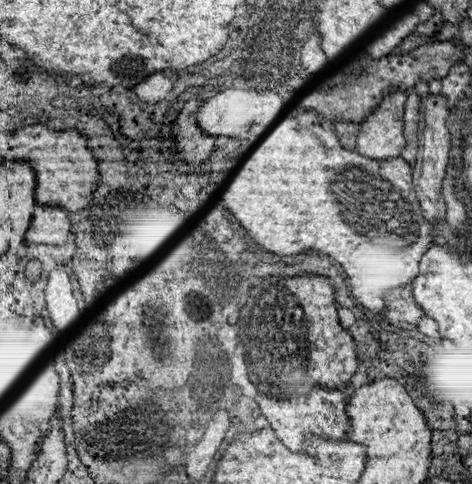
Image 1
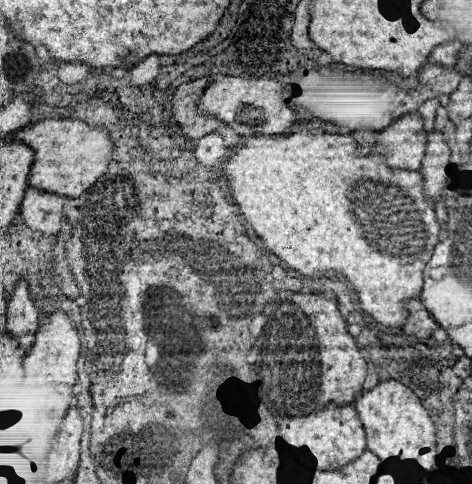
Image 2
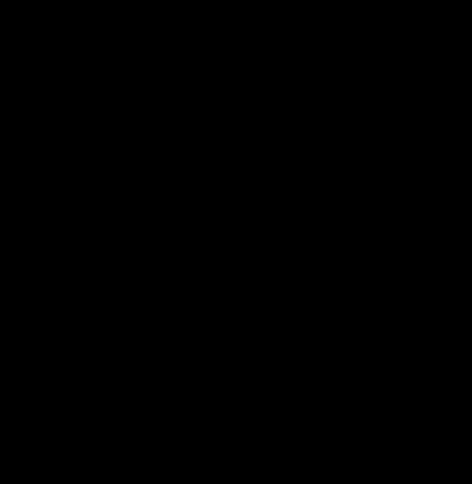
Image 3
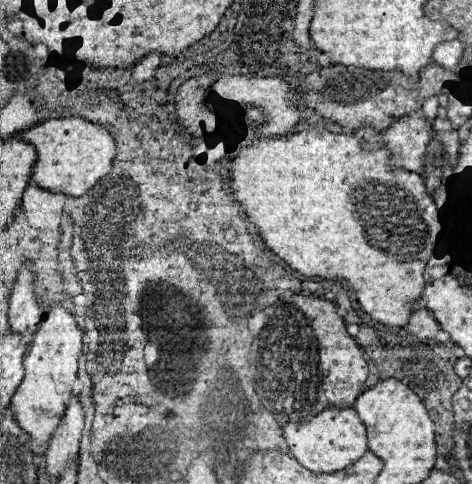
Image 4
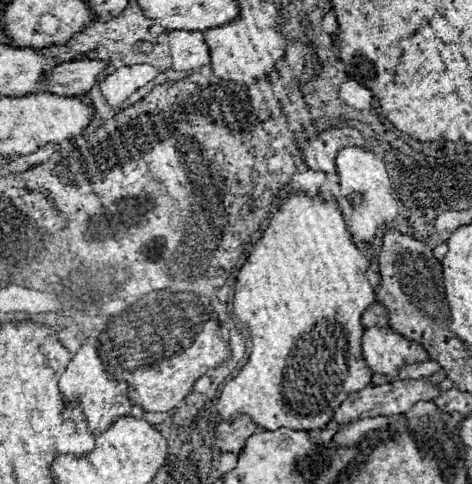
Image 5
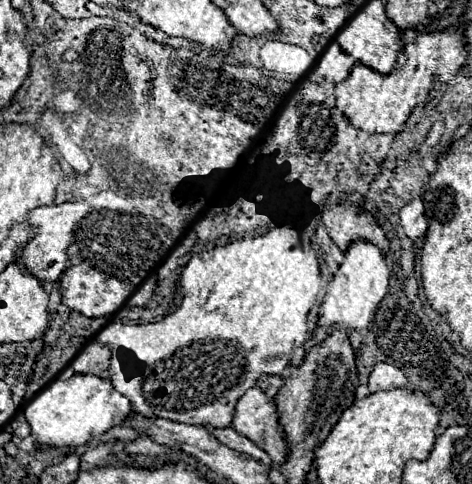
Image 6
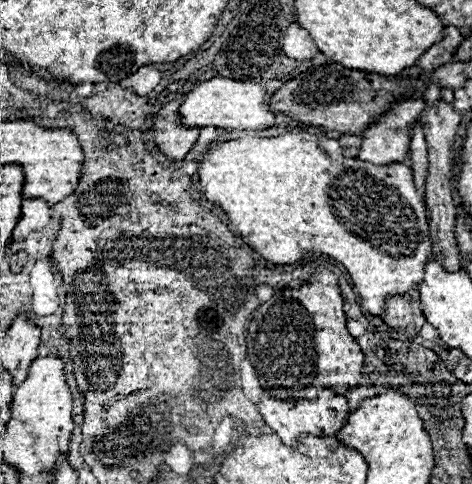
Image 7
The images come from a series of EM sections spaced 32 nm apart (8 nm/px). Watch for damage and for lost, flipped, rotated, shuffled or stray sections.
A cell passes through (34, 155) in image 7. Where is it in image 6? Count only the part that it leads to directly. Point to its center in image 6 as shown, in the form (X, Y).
(376, 103)

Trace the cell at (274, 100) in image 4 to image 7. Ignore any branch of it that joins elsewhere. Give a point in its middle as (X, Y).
(221, 103)

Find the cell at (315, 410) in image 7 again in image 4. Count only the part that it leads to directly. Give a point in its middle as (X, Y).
(329, 442)

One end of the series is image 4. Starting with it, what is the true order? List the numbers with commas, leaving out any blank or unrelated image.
4, 2, 5, 1, 6, 7

